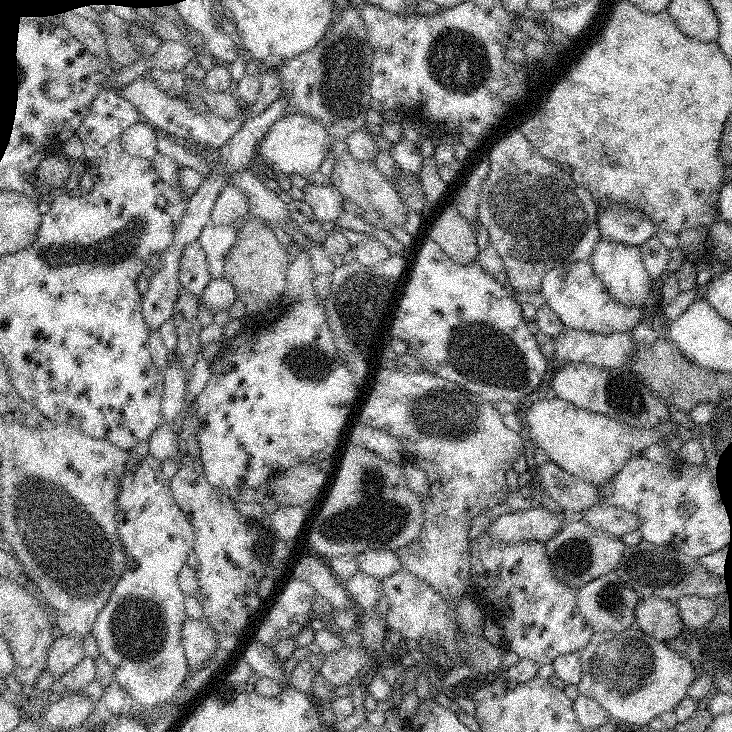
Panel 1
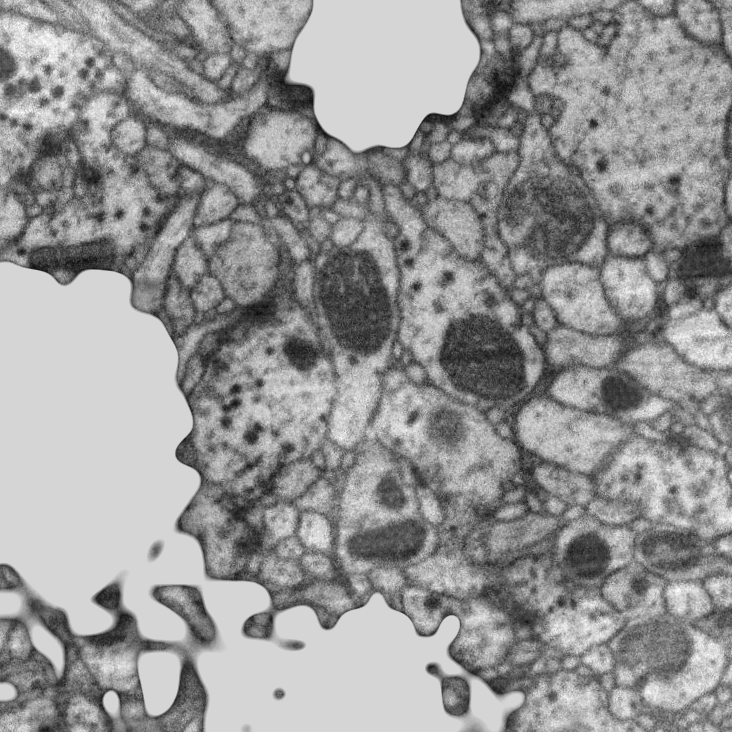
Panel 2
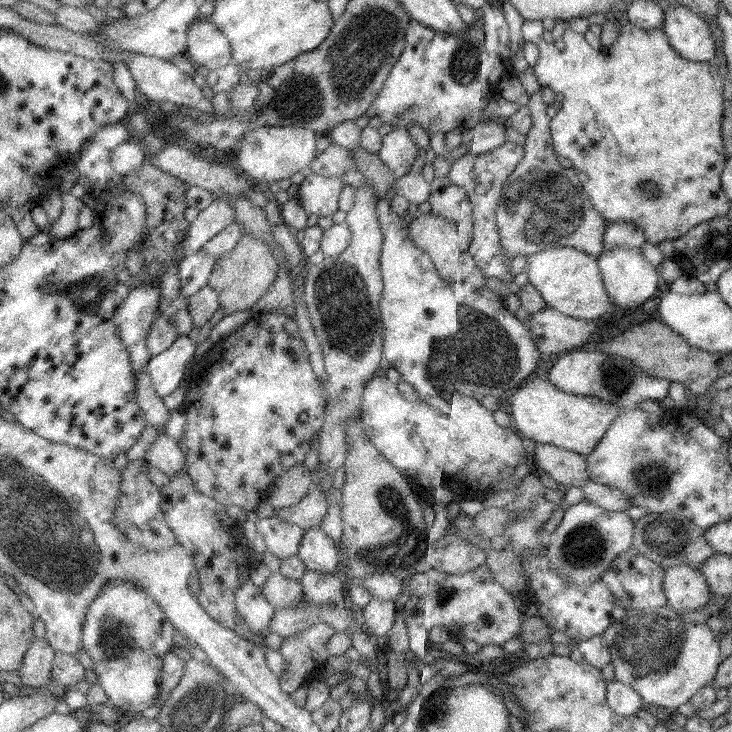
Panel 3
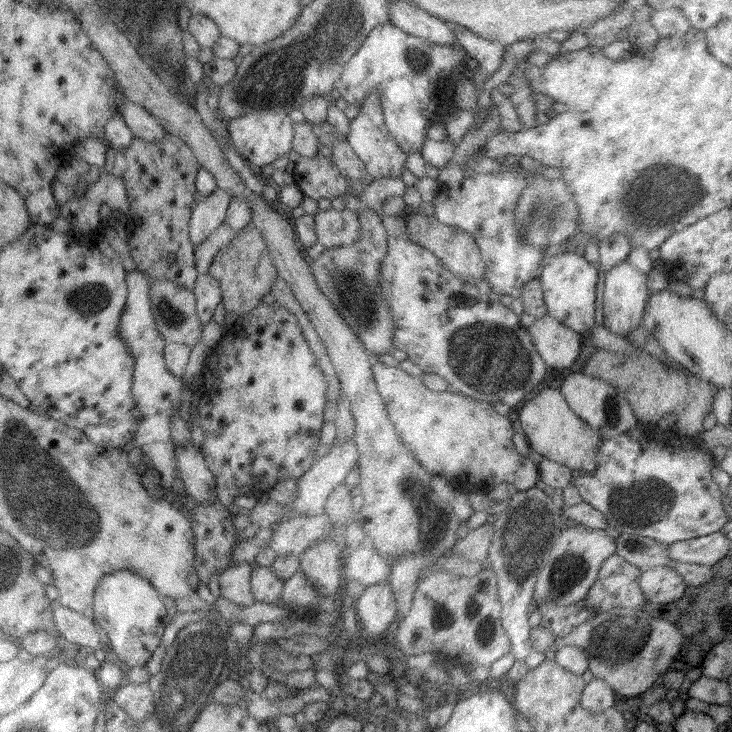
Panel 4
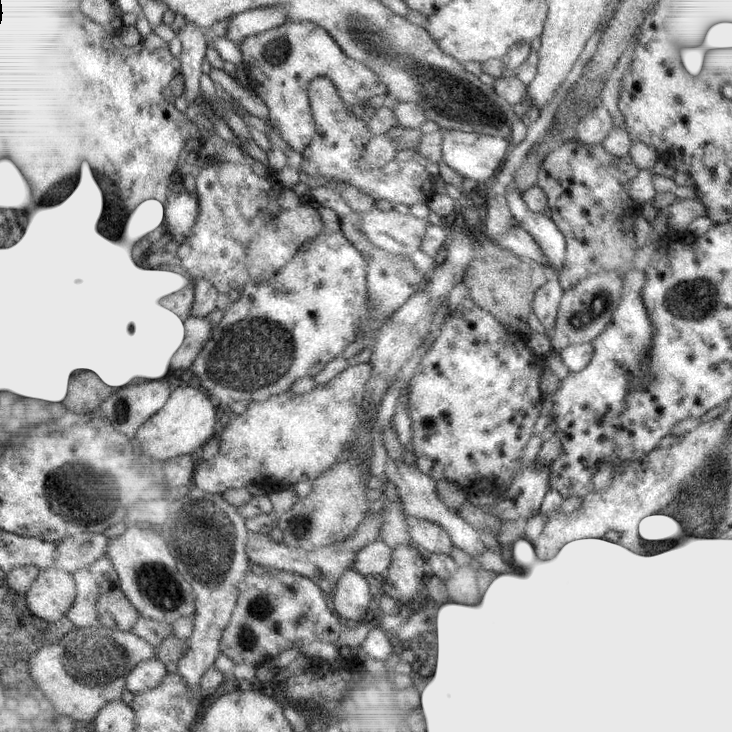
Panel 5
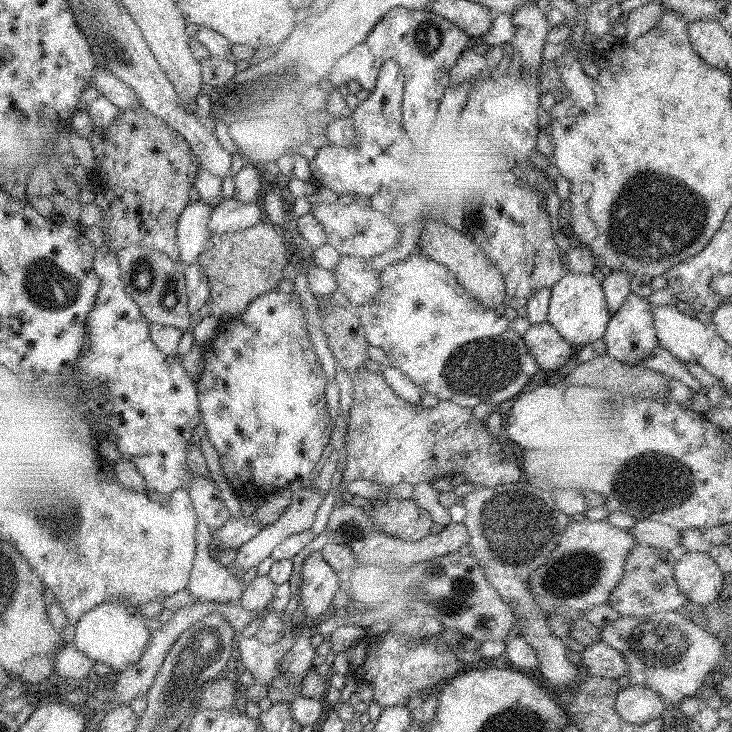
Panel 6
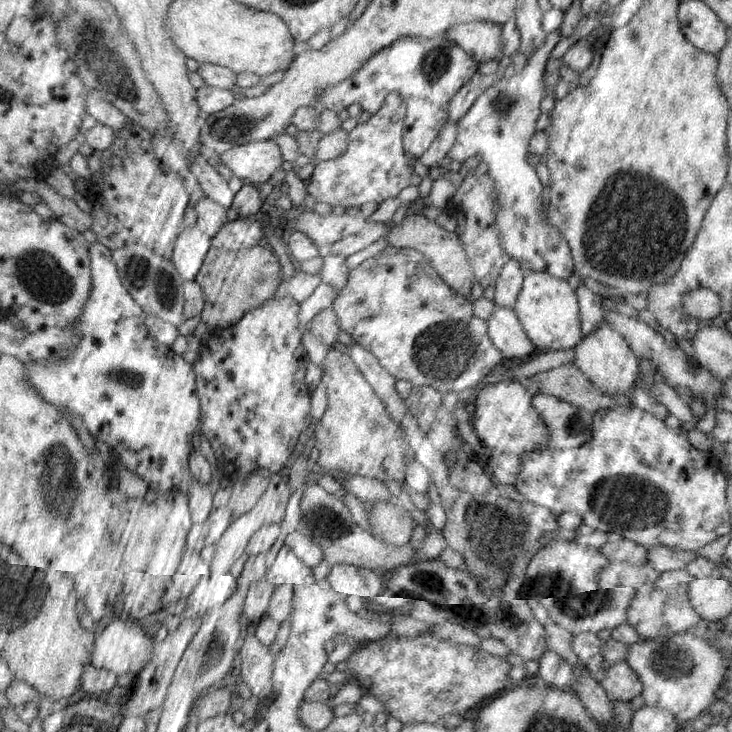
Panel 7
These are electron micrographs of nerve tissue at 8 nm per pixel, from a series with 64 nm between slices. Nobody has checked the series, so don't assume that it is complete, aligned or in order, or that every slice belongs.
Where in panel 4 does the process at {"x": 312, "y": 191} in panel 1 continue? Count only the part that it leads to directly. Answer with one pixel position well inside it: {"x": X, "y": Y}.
{"x": 319, "y": 178}

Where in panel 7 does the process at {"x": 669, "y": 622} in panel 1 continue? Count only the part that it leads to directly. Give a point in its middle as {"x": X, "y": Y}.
{"x": 712, "y": 595}

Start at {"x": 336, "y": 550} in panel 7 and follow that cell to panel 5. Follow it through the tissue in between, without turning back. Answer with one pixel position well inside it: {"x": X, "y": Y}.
{"x": 322, "y": 567}

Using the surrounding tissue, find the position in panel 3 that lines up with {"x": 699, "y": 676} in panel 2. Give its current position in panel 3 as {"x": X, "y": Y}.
{"x": 698, "y": 671}

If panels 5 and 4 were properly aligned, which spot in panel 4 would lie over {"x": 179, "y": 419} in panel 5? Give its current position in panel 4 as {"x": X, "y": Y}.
{"x": 552, "y": 421}

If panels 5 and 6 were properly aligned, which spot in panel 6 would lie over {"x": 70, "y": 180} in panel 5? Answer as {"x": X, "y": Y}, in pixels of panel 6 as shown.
{"x": 672, "y": 181}

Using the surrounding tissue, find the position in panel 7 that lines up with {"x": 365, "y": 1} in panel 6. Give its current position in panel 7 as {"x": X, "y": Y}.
{"x": 370, "y": 31}

